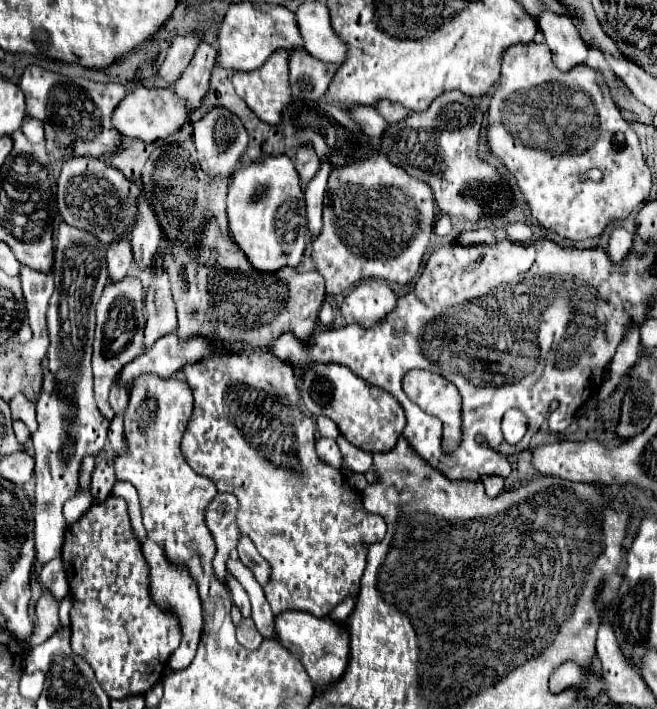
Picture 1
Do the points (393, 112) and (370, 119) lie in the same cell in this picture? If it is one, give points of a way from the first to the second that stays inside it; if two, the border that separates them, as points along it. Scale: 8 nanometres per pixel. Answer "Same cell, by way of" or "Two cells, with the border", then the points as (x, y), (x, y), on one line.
Two cells, with the border (374, 107), (375, 109), (377, 109), (377, 111), (379, 111), (381, 115), (383, 115), (383, 117), (390, 124)

